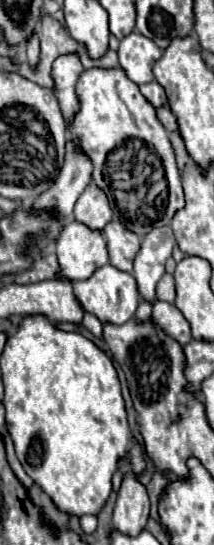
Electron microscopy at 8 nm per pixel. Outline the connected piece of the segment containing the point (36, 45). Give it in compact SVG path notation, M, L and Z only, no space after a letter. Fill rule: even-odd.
M33 31L31 35L29 35L29 39L27 39L27 57L28 64L30 67L35 67L35 63L37 63L37 57L40 56L40 43L39 37L37 37L37 31Z

